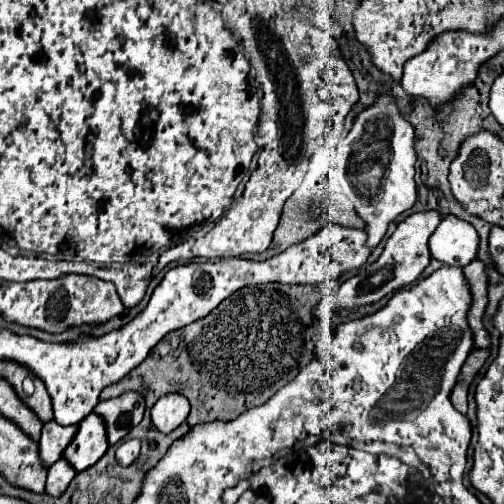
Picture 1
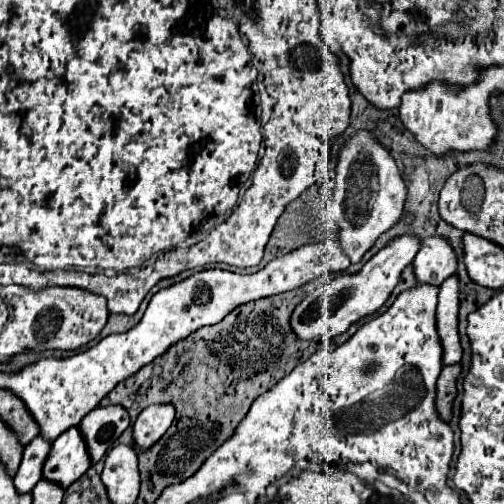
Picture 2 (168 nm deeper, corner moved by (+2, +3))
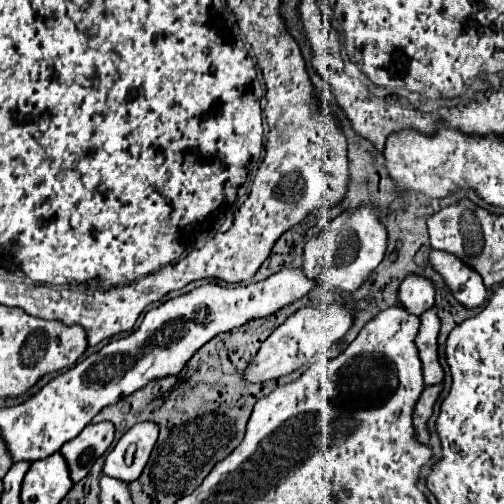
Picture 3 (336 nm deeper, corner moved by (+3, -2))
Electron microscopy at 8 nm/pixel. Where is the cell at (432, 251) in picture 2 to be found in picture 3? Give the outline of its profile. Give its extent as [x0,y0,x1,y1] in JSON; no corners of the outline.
[397,276,435,316]

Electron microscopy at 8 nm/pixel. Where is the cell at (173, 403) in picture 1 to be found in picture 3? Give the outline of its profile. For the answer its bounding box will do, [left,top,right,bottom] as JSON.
[103,422,159,484]

